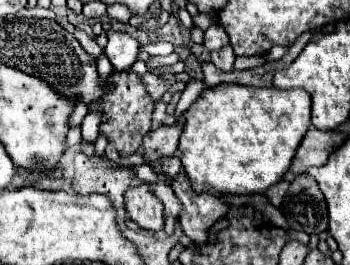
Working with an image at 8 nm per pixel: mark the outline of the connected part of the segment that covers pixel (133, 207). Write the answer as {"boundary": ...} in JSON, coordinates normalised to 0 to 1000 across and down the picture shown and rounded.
{"boundary":[[[406,687],[394,702],[371,702],[354,725],[354,770],[366,815],[417,868],[457,868],[469,853],[469,808],[463,770],[446,755],[446,732],[434,732],[429,694]]]}

